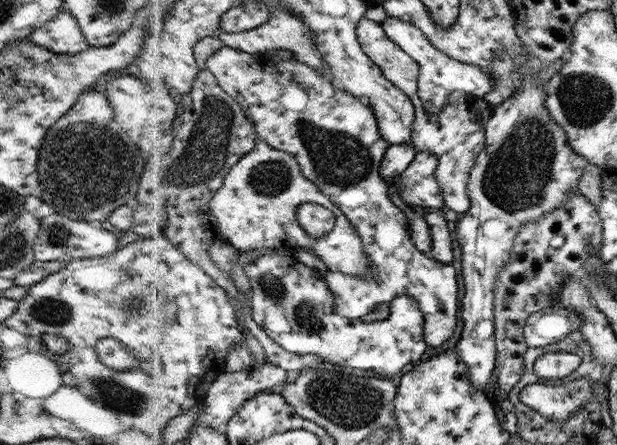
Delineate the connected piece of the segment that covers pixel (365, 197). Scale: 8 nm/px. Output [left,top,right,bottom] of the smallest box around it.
[208,47,459,347]

